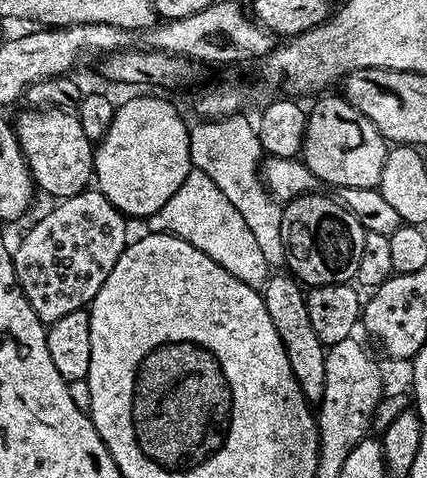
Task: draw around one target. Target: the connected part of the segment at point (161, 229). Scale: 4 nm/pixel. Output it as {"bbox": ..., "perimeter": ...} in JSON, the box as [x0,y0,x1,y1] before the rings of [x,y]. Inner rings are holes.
{"bbox":[146,169,270,289],"perimeter":[[[195,169],[189,173],[186,181],[178,185],[174,197],[170,197],[170,201],[166,201],[158,213],[148,216],[146,226],[149,232],[177,235],[180,239],[190,241],[194,249],[202,249],[206,257],[218,261],[226,273],[238,277],[238,281],[246,285],[257,289],[263,289],[266,285],[270,268],[266,257],[262,257],[262,248],[254,233],[250,233],[238,209],[230,205],[226,193],[222,193],[222,189],[218,189],[218,185],[214,185],[206,173]]]}

